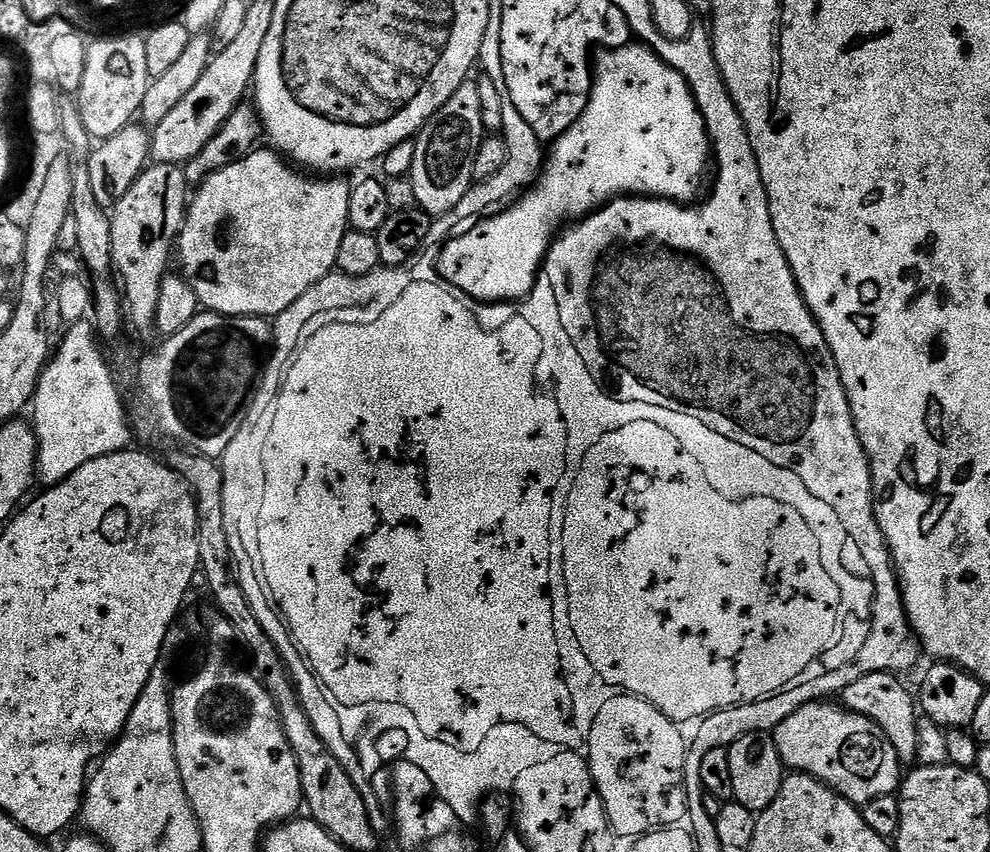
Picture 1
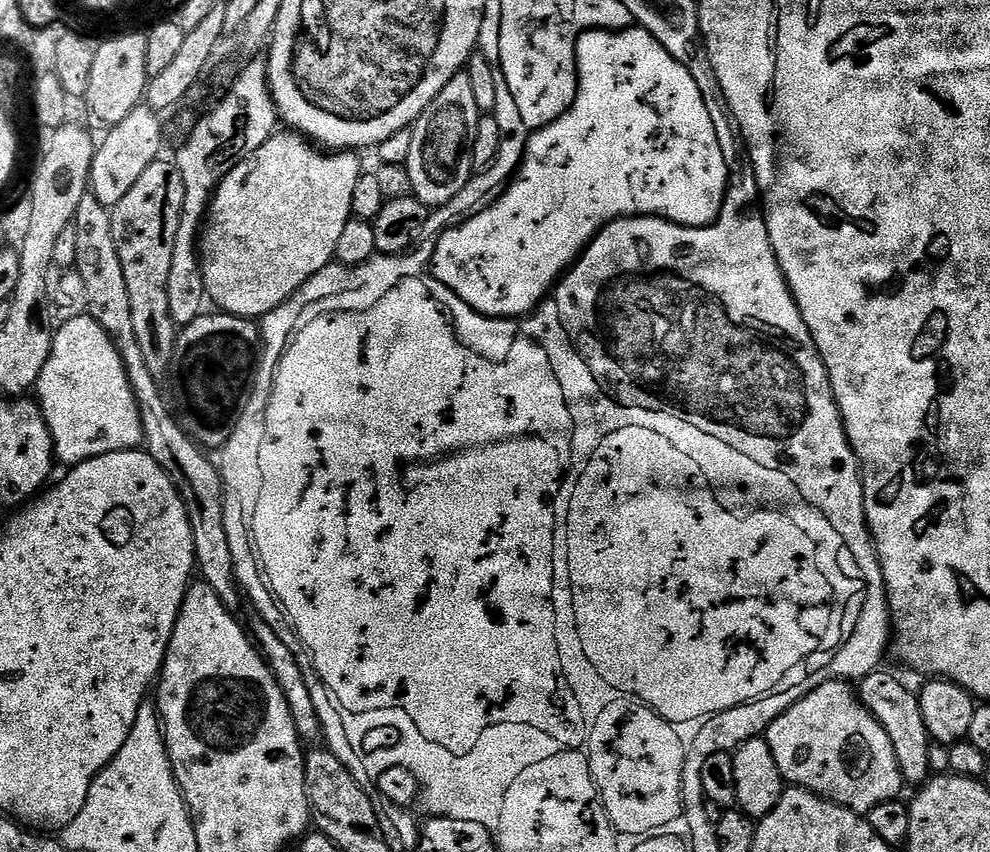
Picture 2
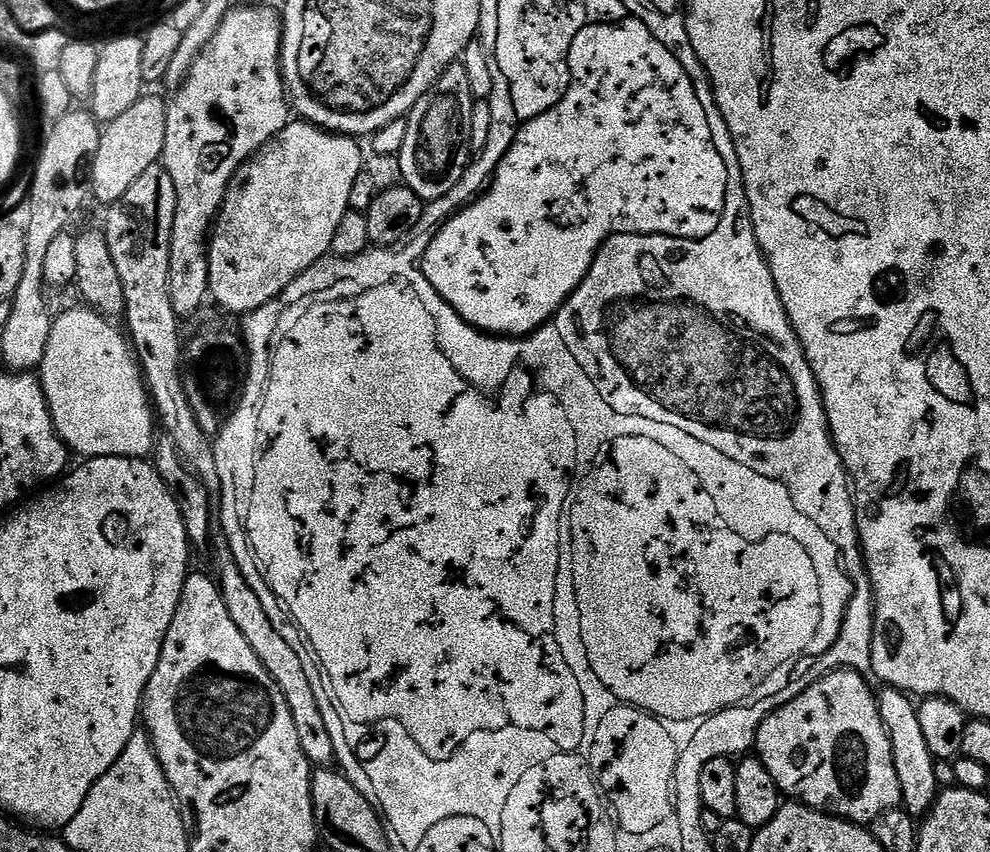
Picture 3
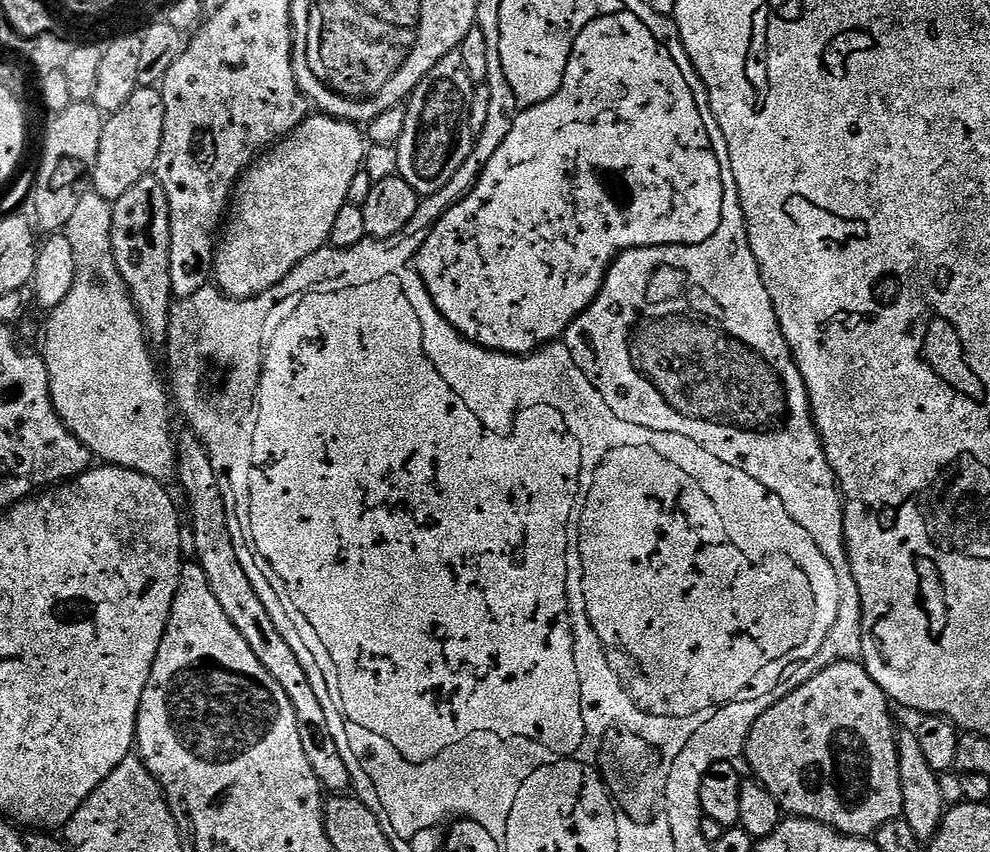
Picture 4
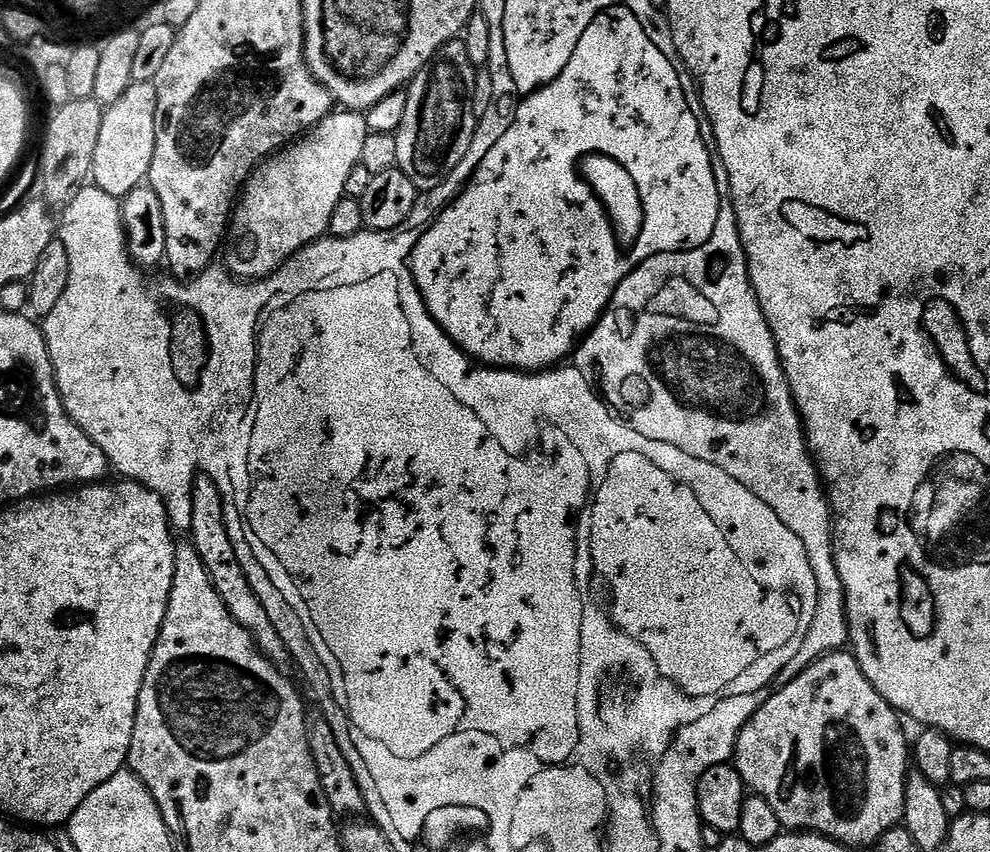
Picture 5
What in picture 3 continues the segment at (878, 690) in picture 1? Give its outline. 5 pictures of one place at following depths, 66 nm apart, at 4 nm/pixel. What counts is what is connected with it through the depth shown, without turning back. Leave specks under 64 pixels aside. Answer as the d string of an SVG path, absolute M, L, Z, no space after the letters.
M887 686L879 689L878 699L882 722L892 743L902 807L913 818L923 818L934 806L936 797L940 795L942 789L938 784L937 775L934 774L937 760L930 754L930 746L926 746L926 737L922 734L922 725L918 723L917 701L909 693Z

